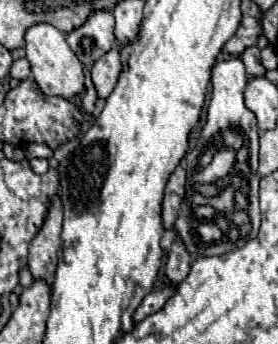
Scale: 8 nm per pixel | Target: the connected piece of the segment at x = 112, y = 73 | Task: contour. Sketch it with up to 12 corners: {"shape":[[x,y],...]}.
{"shape":[[119,47],[91,67],[99,99],[107,99],[119,79]]}

